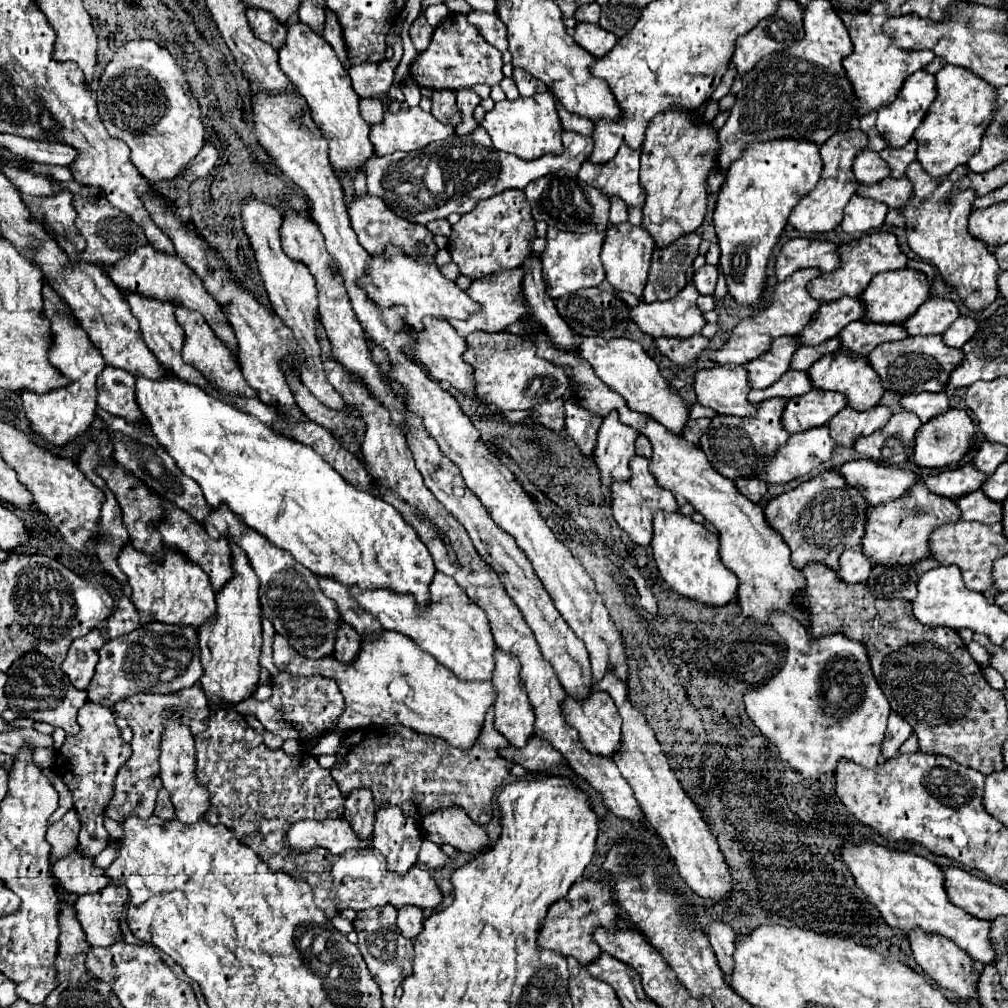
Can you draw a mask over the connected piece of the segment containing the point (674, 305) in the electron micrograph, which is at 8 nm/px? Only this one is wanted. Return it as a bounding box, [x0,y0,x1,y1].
[632,280,706,338]

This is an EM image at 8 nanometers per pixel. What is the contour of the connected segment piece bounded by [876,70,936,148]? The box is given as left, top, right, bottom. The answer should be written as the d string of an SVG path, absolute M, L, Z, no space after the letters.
M926 70L914 72L914 76L906 78L906 82L904 82L902 90L898 92L896 100L886 104L884 108L880 108L878 122L876 122L878 132L890 142L890 146L894 146L894 148L906 146L914 138L916 128L922 124L922 120L928 114L928 108L934 100L936 100L936 78Z

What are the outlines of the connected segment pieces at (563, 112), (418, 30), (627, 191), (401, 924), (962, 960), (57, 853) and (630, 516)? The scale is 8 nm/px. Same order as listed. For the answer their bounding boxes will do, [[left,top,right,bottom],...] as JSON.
[[555,97,594,136],[410,18,434,52],[578,146,646,206],[398,906,422,938],[908,928,978,998],[46,810,78,864],[610,456,678,546]]

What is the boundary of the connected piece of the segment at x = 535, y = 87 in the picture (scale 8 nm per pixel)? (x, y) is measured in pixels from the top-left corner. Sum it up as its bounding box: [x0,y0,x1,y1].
[514,68,548,96]

